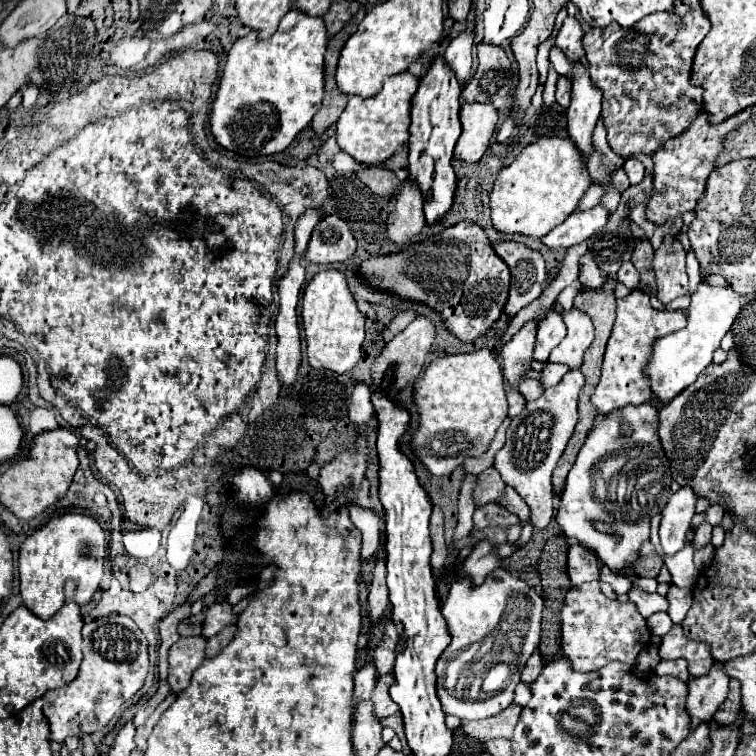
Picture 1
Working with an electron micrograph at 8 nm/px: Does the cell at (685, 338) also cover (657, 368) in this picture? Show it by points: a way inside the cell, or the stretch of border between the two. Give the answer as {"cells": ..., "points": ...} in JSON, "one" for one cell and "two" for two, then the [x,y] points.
{"cells":"one","points":[[671,353]]}

